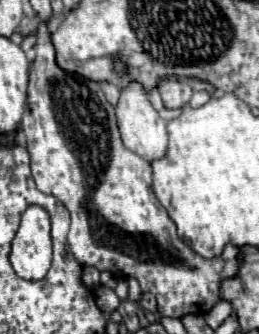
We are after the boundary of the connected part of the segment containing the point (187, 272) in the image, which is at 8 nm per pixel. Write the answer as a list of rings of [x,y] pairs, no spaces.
[[[42,19],[38,23],[36,37],[38,37],[36,59],[30,67],[28,109],[22,119],[22,129],[28,139],[28,153],[32,161],[32,177],[36,181],[36,187],[42,193],[54,195],[70,211],[72,227],[68,233],[68,245],[72,255],[80,265],[90,265],[96,267],[98,271],[130,277],[127,280],[129,285],[127,299],[137,301],[141,298],[142,291],[150,291],[158,301],[160,315],[182,317],[186,313],[196,313],[196,315],[208,313],[222,299],[220,297],[222,273],[224,279],[236,277],[240,269],[240,259],[238,259],[240,249],[228,247],[224,255],[214,259],[204,259],[176,235],[176,225],[172,223],[168,213],[160,209],[160,203],[150,187],[152,185],[150,163],[146,163],[142,157],[134,155],[122,145],[114,107],[106,101],[100,85],[90,79],[84,79],[82,75],[68,73],[56,65],[54,45],[50,41],[50,29],[48,23]]]

